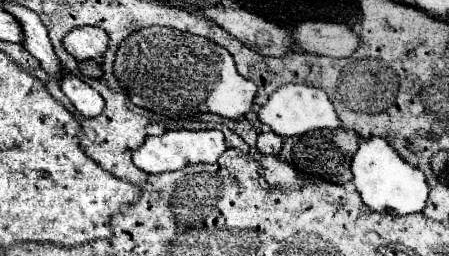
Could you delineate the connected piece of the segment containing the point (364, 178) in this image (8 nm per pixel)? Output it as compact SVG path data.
M368 138L362 140L354 158L352 158L352 174L354 174L354 186L360 192L362 202L372 208L374 212L390 212L394 210L394 214L398 216L406 216L406 214L414 214L414 212L422 212L428 200L428 184L424 174L420 174L420 170L416 170L414 166L410 166L408 162L404 162L398 152L384 140L384 138Z

